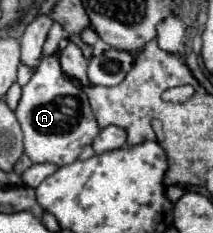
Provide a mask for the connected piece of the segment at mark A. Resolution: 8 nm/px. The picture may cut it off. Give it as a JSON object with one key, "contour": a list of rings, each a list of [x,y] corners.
{"contour":[[[56,53],[44,57],[28,85],[22,87],[22,99],[16,113],[24,133],[24,153],[34,163],[54,163],[56,167],[70,165],[100,131],[86,93],[64,75]]]}

